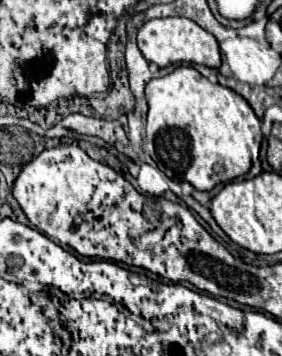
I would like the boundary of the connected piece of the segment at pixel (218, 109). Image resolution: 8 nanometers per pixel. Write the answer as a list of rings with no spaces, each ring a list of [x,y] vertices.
[[[182,65],[176,67],[172,73],[164,75],[164,77],[156,77],[146,85],[146,101],[148,101],[148,119],[146,119],[146,133],[144,133],[144,151],[154,159],[154,163],[158,165],[158,169],[162,173],[166,173],[170,179],[174,181],[188,181],[192,183],[198,191],[210,191],[220,183],[228,183],[240,175],[246,175],[253,165],[253,161],[259,158],[260,146],[263,139],[261,133],[261,121],[254,115],[252,107],[248,105],[248,101],[244,97],[240,97],[236,91],[222,87],[218,83],[210,83],[204,75],[200,75],[192,65]]]

